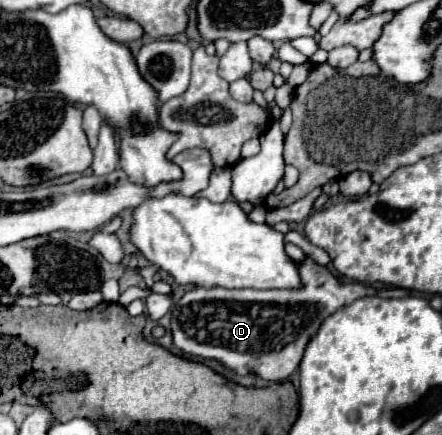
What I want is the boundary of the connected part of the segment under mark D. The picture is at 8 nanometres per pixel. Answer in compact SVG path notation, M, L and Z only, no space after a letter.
M310 255L304 261L296 263L302 287L298 289L224 289L224 287L194 287L182 295L178 303L174 303L170 313L170 333L172 343L186 355L216 359L226 369L238 375L258 375L266 381L282 381L288 379L300 365L304 357L304 349L312 337L316 337L320 325L326 317L336 313L338 309L350 305L352 301L366 295L380 297L406 297L404 289L382 289L374 291L362 283L342 283L326 265L316 263Z

